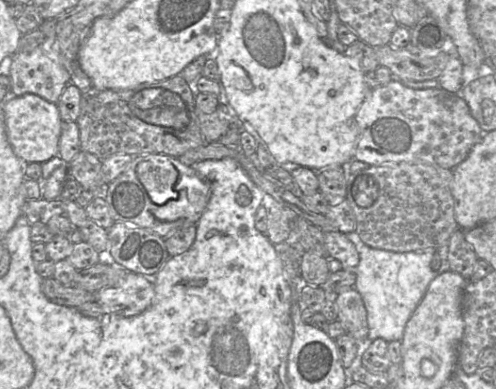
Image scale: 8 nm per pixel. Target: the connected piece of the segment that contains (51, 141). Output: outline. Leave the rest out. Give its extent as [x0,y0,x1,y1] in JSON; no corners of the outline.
[1,93,63,163]

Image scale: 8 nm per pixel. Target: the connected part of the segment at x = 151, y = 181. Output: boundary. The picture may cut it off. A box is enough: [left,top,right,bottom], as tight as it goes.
[136,154,178,205]

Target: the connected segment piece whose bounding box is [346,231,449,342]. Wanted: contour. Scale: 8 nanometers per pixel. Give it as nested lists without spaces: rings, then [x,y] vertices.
[[[355,231],[346,235],[359,255],[354,287],[361,295],[367,313],[367,340],[382,338],[387,342],[401,341],[406,323],[425,295],[430,282],[449,270],[448,242],[428,249],[393,252],[369,247]]]

